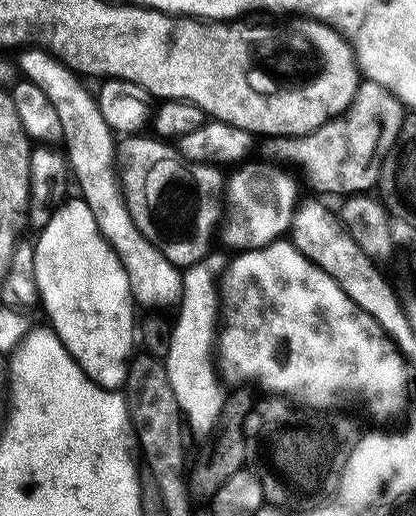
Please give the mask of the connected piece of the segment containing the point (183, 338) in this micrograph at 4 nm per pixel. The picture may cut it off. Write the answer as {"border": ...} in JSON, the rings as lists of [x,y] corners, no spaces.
{"border":[[[211,251],[201,264],[194,264],[182,272],[182,299],[176,305],[178,317],[172,320],[170,345],[164,357],[168,386],[172,388],[172,394],[176,394],[189,435],[191,432],[198,442],[212,434],[226,401],[223,381],[216,367],[216,333],[220,328],[220,277],[228,256],[225,251],[218,251]]]}

